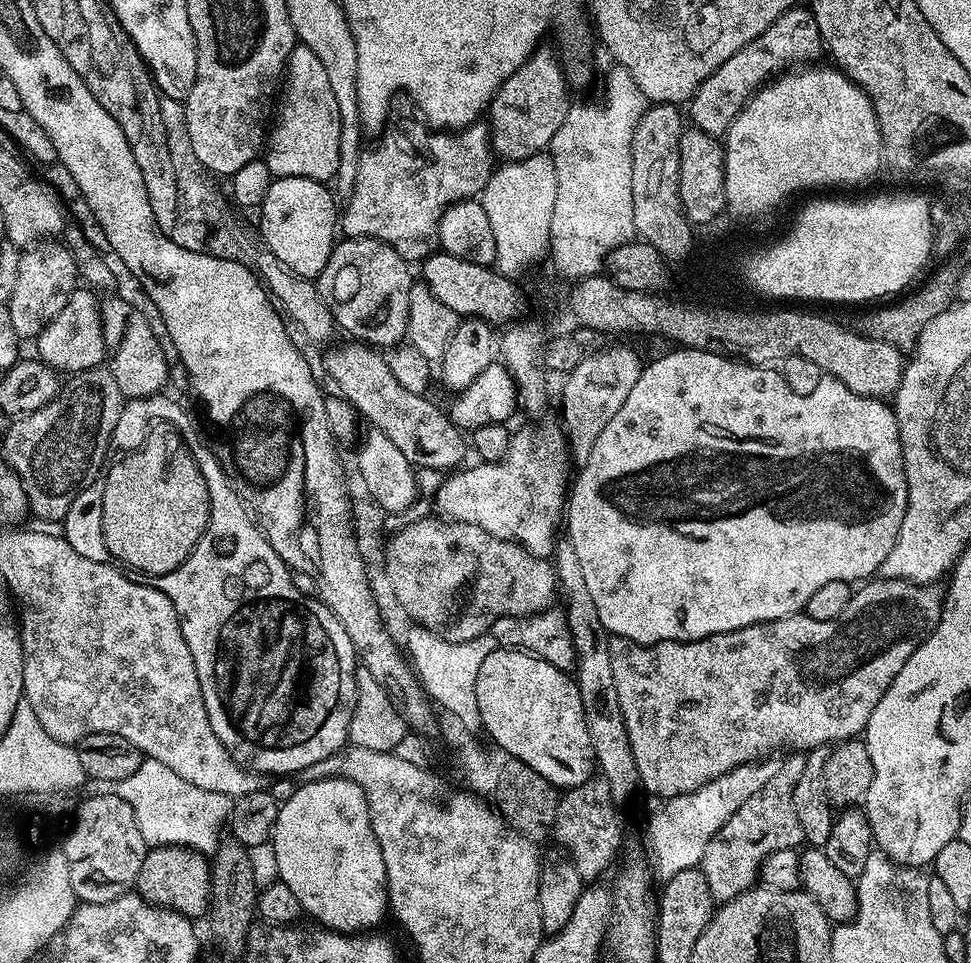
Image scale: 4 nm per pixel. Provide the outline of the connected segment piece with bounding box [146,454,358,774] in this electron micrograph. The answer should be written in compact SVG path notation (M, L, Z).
M211 454L196 456L196 465L202 470L206 478L206 486L210 494L210 522L202 534L202 538L194 546L192 553L174 571L165 576L147 577L146 583L151 588L157 588L162 594L174 602L174 610L180 619L182 638L186 638L186 646L190 646L190 654L194 654L194 670L198 670L198 682L204 699L204 709L210 718L210 726L214 726L214 734L222 742L222 746L232 755L236 763L242 768L247 768L261 774L300 774L304 769L314 766L314 762L322 762L322 758L330 758L335 752L341 751L349 743L348 727L352 717L352 707L356 705L356 670L358 657L354 650L354 642L342 630L342 622L330 609L316 596L303 596L297 587L291 582L292 573L284 559L270 546L270 542L260 531L259 524L248 511L248 505L244 503L236 492L231 480L224 473L223 466L218 458Z

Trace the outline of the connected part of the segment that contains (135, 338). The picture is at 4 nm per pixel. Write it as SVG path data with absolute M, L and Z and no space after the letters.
M117 294L109 295L100 305L100 317L104 319L105 333L116 335L116 349L110 352L110 371L118 390L128 400L141 400L165 391L168 384L170 361L154 336L146 318Z

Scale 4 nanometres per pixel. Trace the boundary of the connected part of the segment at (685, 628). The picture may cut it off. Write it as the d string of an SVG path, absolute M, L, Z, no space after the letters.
M678 346L674 350L674 352L666 353L665 356L658 357L657 360L650 361L649 364L647 361L641 367L638 382L634 382L634 387L630 390L626 402L622 402L622 410L618 410L618 414L614 414L614 418L606 422L606 430L598 434L598 442L594 442L594 450L590 450L588 457L579 465L580 473L577 476L575 473L566 497L566 528L568 524L566 538L574 546L574 554L578 554L578 563L582 565L586 587L590 589L590 598L594 598L594 610L598 610L598 618L602 618L604 629L612 636L621 636L635 644L657 644L667 640L701 640L714 634L722 634L730 630L761 624L767 620L777 620L803 613L806 602L810 602L813 594L821 586L826 586L826 582L838 582L839 580L864 582L875 577L879 573L882 562L886 562L886 554L890 554L891 548L894 547L894 538L898 538L898 530L902 530L902 518L906 518L906 502L908 501L908 483L902 458L902 442L893 405L880 398L854 394L850 386L838 382L827 374L821 375L819 377L821 380L809 392L795 392L778 373L771 372L773 370L771 367L749 364L738 358L721 356L719 352L707 352L701 348Z

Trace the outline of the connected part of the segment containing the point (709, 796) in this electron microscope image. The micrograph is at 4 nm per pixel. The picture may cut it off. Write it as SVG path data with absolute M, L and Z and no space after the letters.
M761 758L698 786L698 790L690 794L667 797L661 803L664 805L649 818L644 828L644 844L648 847L647 863L651 871L661 881L665 881L674 878L674 874L681 870L697 867L702 854L706 854L706 846L710 846L710 838L722 830L730 814L734 814L734 810L738 810L746 798L758 794L758 790L762 790L762 786L766 786L766 782L778 774L779 765L779 759Z

